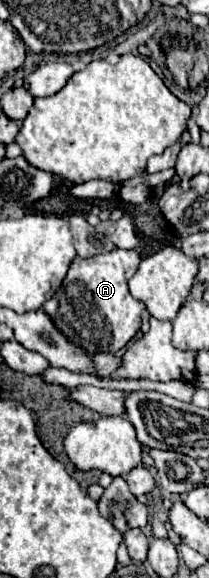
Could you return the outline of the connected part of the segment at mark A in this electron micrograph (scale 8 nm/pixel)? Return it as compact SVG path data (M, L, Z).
M112 249L90 259L76 257L62 287L42 309L74 345L88 353L118 353L142 327L142 311L146 307L128 291L128 281L138 271L138 265L140 255L132 249Z

